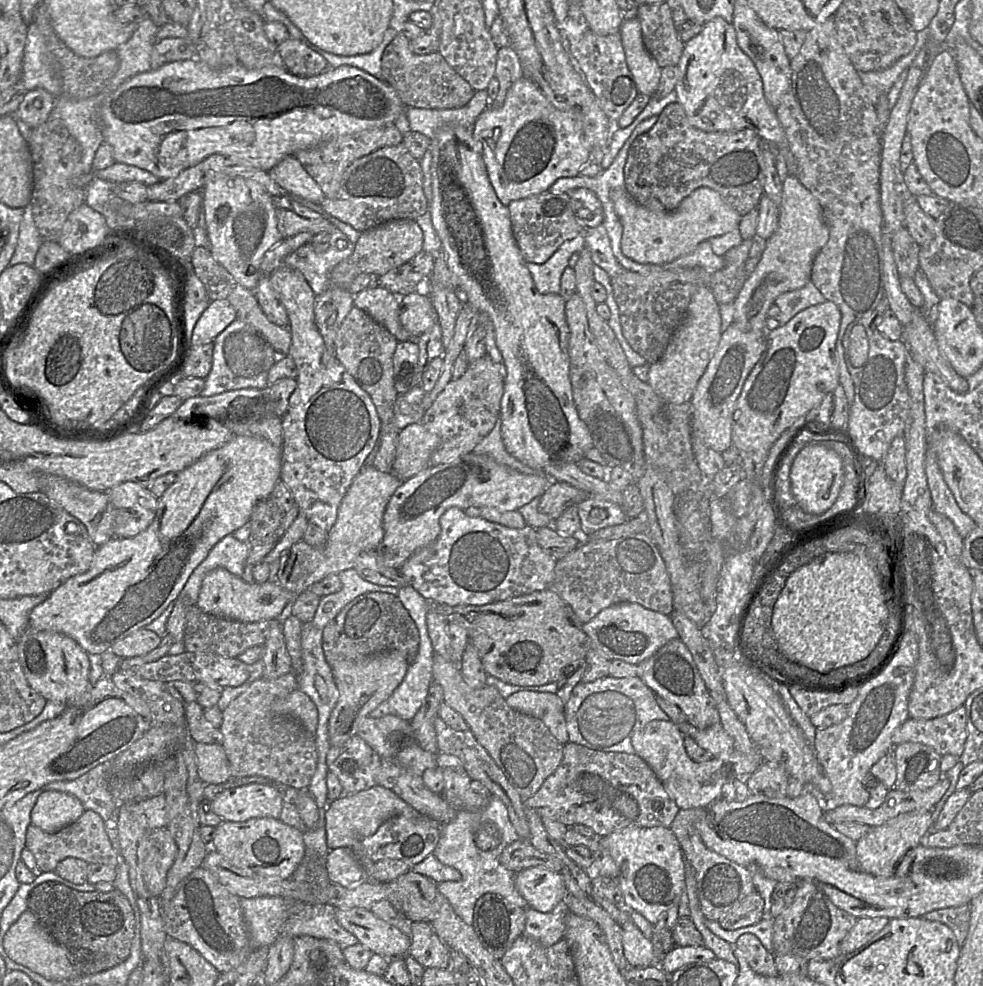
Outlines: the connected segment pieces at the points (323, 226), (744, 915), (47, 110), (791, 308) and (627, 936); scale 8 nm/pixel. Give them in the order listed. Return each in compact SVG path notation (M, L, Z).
M283 208L276 209L276 217L277 229L282 239L291 238L302 232L309 232L315 235L331 231L331 223L325 218L303 218L293 211Z
M753 891L739 904L722 916L719 924L726 930L735 930L758 923L764 912L764 900L758 891Z
M35 88L23 93L16 115L30 128L44 123L50 116L56 97L43 88Z
M811 281L800 289L782 293L773 304L781 311L779 327L787 324L799 312L821 304L825 300L825 297Z
M632 921L623 927L623 951L631 967L653 965L654 948L650 938L646 937Z

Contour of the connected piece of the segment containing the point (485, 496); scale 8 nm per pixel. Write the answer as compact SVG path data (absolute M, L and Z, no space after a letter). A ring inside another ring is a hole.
M469 452L447 463L429 466L402 481L386 506L383 515L384 536L375 549L378 560L399 569L417 550L432 543L441 531L440 517L451 507L491 507L499 511L518 510L541 496L553 480L545 473L524 474L498 463L488 455Z

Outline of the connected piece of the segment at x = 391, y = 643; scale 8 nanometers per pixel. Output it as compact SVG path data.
M368 592L359 595L346 604L322 629L322 648L330 666L340 661L361 661L384 651L397 650L407 656L409 667L419 651L419 643L419 630L410 614L396 595L385 592Z

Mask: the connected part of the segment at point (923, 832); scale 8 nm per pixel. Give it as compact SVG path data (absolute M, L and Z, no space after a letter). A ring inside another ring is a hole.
M932 810L900 814L869 832L857 842L856 856L859 869L877 877L891 877L904 855L920 845L932 828Z

